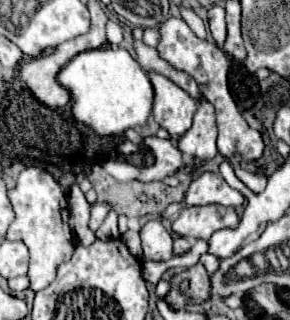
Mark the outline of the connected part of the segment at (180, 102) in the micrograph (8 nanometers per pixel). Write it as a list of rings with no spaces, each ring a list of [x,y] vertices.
[[[148,72],[148,76],[154,88],[154,120],[166,128],[172,136],[172,142],[176,142],[192,126],[198,100],[194,100],[188,92],[178,88],[178,84],[158,72]]]

